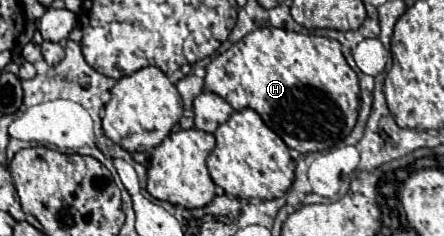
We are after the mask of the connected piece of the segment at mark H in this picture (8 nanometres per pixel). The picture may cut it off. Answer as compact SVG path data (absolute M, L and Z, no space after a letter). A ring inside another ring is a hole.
M257 28L227 52L219 54L207 66L205 88L225 98L235 110L251 108L281 140L301 152L323 152L341 144L357 122L359 110L359 78L341 54L337 40L314 34L297 34L283 28Z

